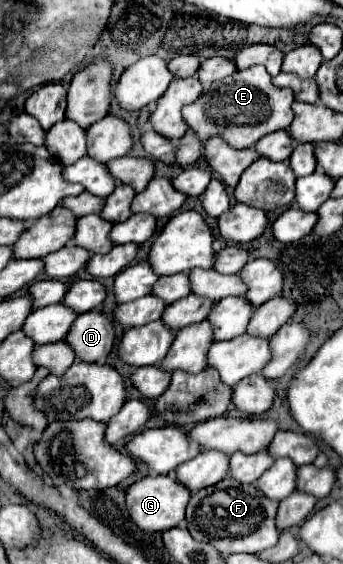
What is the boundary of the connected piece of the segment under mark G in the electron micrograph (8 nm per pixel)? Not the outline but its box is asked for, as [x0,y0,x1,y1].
[126,475,188,533]

